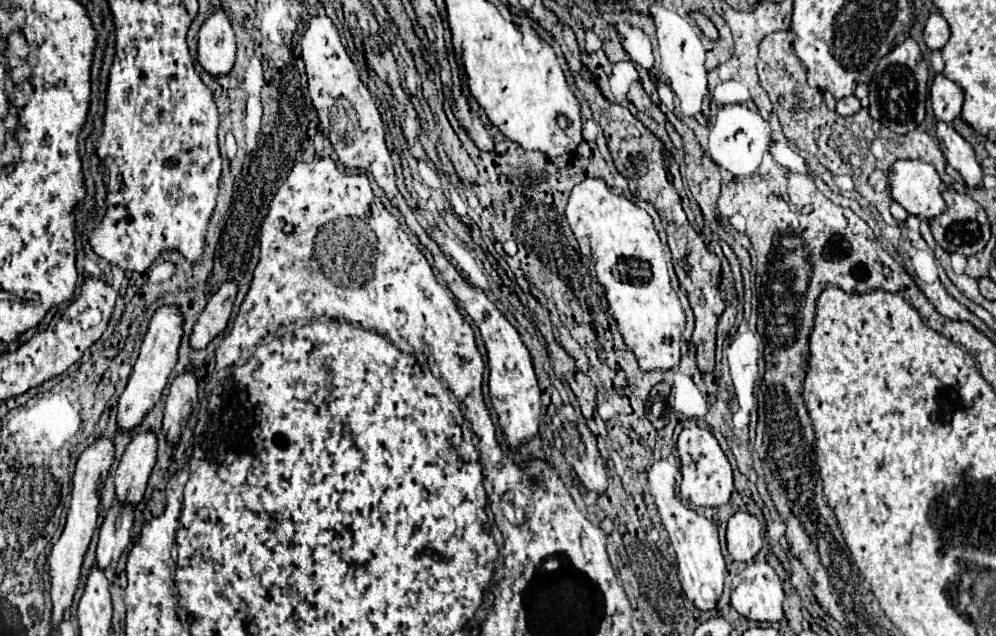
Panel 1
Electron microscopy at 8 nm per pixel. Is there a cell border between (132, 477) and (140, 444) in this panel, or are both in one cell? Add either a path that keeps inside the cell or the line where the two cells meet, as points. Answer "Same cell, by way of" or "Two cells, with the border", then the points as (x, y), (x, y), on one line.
Same cell, by way of (136, 461)

